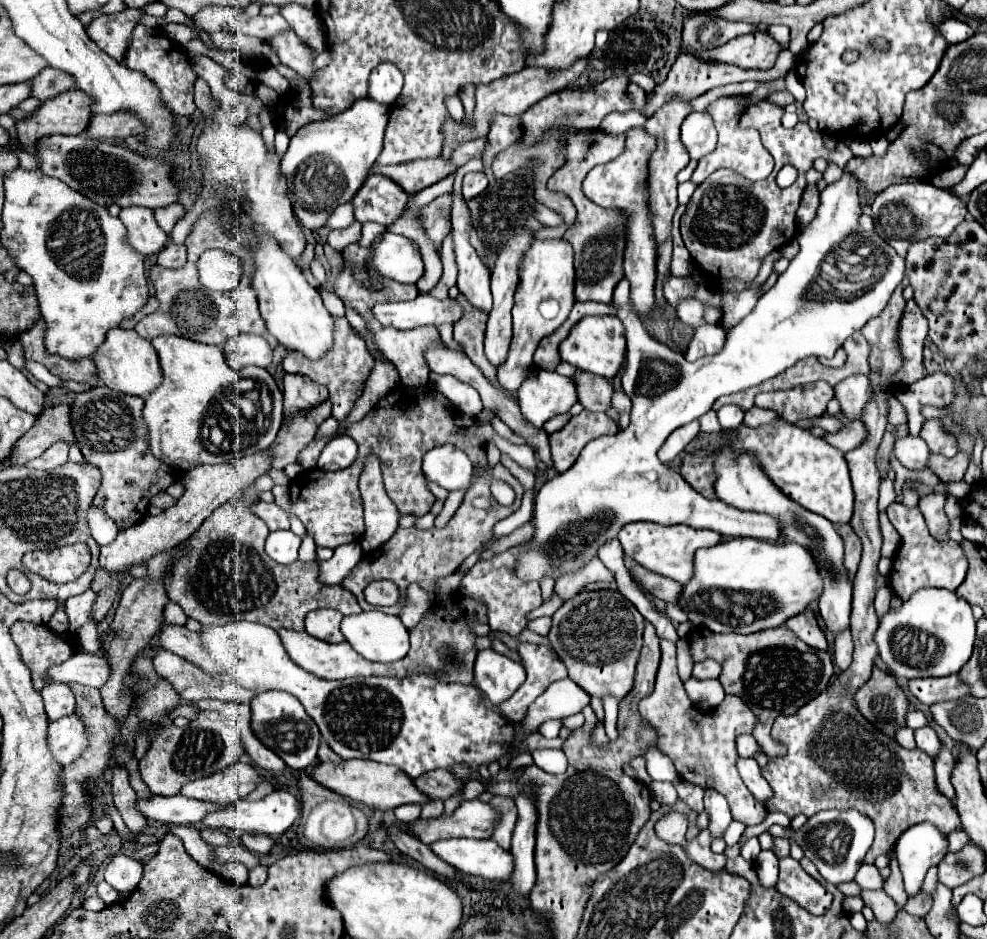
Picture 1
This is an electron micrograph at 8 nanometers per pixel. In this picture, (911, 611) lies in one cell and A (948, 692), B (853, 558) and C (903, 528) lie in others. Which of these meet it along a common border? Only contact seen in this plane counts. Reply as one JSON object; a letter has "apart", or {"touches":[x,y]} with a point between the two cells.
{"A":{"touches":[933,676]},"B":"apart","C":{"touches":[929,587]}}

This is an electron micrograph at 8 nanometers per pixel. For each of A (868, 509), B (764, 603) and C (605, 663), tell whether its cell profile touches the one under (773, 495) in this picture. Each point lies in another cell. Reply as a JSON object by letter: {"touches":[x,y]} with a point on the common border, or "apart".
{"A":{"touches":[851,606]},"B":{"touches":[814,559]},"C":"apart"}

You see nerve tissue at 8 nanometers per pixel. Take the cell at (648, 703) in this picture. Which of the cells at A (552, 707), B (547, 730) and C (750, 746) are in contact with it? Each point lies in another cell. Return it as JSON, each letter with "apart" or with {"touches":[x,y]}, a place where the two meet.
{"A":"apart","B":"apart","C":{"touches":[735,742]}}

